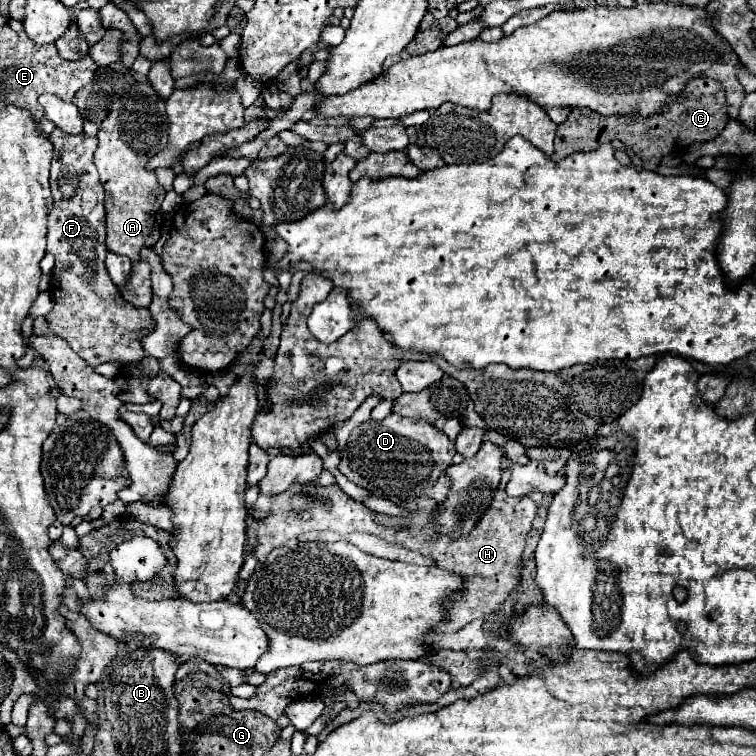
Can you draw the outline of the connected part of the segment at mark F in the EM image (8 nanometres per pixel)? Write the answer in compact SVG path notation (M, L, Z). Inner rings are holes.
M55 129L49 135L55 155L51 161L51 193L55 205L49 213L49 233L47 233L47 251L55 257L55 267L51 275L51 295L53 309L49 315L35 321L37 333L55 333L69 343L69 347L87 363L123 363L123 365L139 365L143 359L143 347L137 341L137 333L151 325L151 315L147 309L137 309L127 303L117 287L113 285L107 269L105 269L105 191L99 181L99 173L93 165L93 153L97 147L95 137L87 137L85 133L67 135L61 129Z

